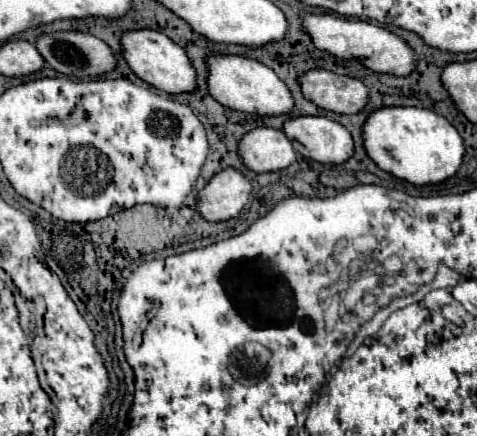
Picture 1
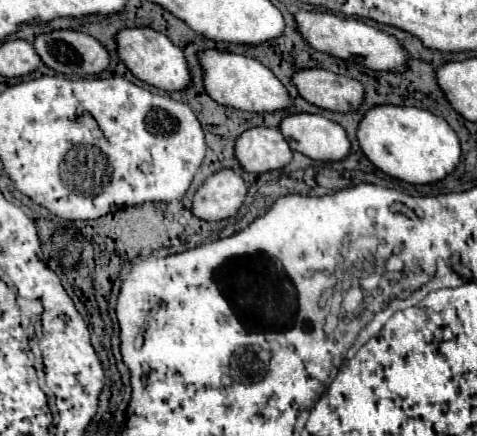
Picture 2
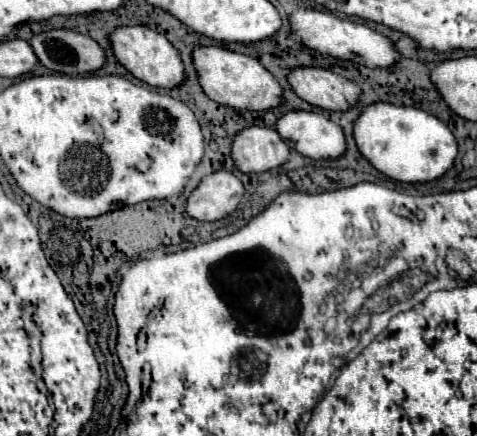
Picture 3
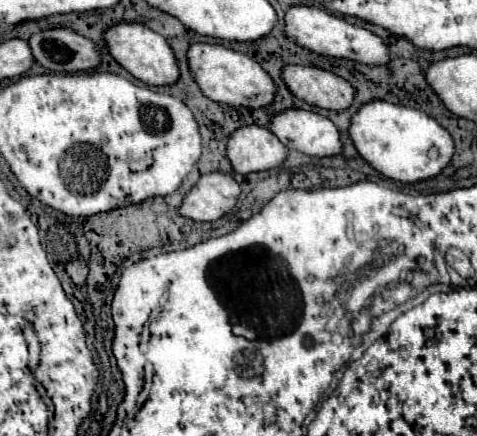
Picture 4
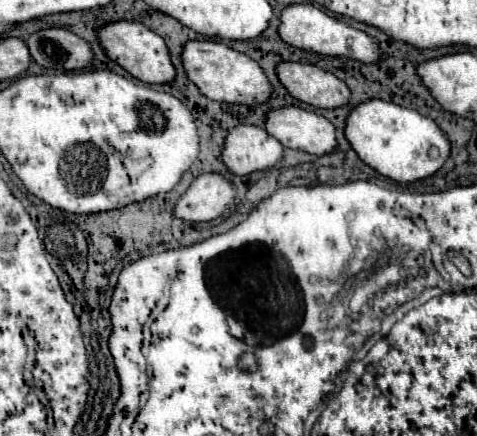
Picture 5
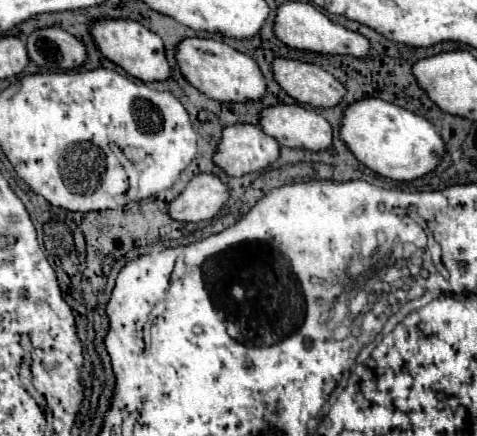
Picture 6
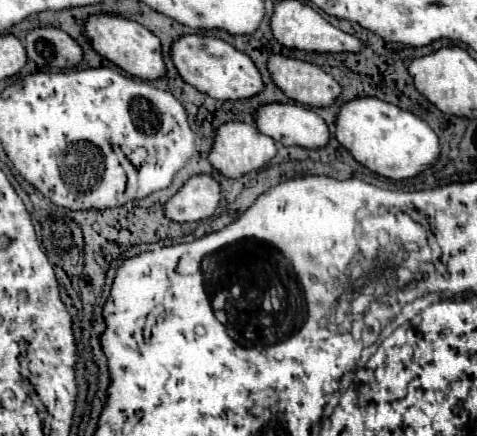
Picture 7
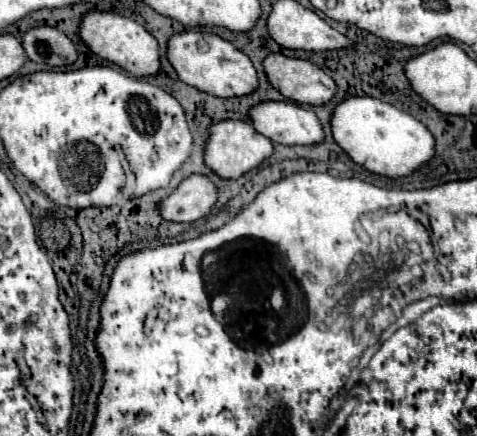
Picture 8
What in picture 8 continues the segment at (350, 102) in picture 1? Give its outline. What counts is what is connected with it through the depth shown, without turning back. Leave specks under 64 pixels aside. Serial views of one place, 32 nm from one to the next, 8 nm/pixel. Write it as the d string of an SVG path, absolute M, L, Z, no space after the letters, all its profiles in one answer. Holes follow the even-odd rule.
M268 54L262 66L268 82L294 102L318 106L328 102L336 92L334 80L308 60Z

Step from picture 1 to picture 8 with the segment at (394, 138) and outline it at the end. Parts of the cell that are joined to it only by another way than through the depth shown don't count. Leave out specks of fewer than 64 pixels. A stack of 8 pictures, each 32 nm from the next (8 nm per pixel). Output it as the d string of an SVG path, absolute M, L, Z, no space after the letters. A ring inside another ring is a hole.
M350 96L342 100L332 112L330 128L336 144L352 158L352 162L380 176L408 176L434 156L434 138L428 128L410 114L378 98Z

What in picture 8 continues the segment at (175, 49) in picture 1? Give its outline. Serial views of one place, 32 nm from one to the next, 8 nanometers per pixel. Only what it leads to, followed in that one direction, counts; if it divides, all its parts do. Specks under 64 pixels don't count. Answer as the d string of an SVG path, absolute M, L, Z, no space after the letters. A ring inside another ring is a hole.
M92 10L92 12L84 14L84 18L80 22L80 28L78 28L78 36L90 48L90 52L98 54L100 58L104 58L108 62L114 62L114 64L122 66L130 74L152 76L160 70L156 40L144 30L144 26L140 26L138 22L134 22L126 16L120 16L116 12Z

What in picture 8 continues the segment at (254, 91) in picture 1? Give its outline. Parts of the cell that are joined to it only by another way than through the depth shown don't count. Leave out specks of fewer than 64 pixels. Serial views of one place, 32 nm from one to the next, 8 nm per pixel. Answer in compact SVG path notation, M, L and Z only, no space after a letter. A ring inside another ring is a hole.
M184 30L184 32L172 34L166 44L166 56L182 82L202 92L208 92L212 96L218 96L218 98L244 96L258 88L256 70L250 58L244 52L240 52L232 42L220 38L218 34L212 34L206 30Z

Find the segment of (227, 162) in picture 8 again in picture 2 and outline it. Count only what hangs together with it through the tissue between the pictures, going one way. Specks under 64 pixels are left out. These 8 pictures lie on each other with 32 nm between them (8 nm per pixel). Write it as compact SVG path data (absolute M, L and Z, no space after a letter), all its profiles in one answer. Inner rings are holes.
M256 126L236 138L234 154L244 172L268 172L286 166L292 150L278 128Z

